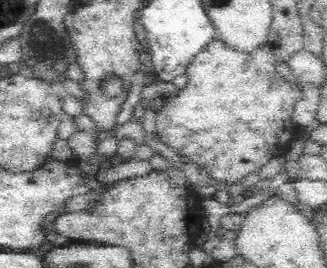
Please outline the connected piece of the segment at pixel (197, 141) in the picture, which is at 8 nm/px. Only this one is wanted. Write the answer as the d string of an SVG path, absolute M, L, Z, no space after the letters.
M215 38L212 42L207 44L207 47L199 52L191 61L185 72L188 76L188 82L183 88L178 88L175 96L172 98L163 99L162 104L166 105L160 112L157 112L156 125L157 131L155 136L164 141L168 146L175 150L179 158L186 162L192 162L204 169L206 176L219 184L240 184L248 174L258 172L269 160L274 156L279 155L280 144L284 143L285 133L287 131L296 133L298 130L291 122L292 112L296 100L301 96L301 89L288 79L284 79L276 71L276 57L272 52L272 47L269 44L259 48L258 51L248 53L241 53L234 50L232 47L225 45L219 38Z

